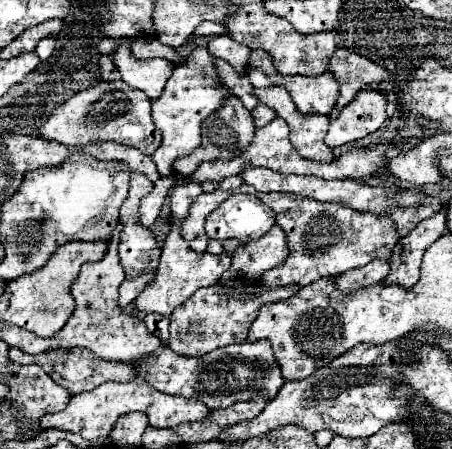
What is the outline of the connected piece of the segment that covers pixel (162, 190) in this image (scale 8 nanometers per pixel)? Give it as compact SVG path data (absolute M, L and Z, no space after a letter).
M159 178L155 182L155 188L141 200L141 208L139 208L139 220L143 226L151 228L151 224L155 222L155 218L159 216L161 204L165 200L165 196L169 194L169 188L175 184L175 178Z

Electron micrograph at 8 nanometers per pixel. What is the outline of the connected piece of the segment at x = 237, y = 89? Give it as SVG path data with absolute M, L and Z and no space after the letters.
M217 60L215 66L219 70L219 78L223 80L223 84L227 84L235 92L235 96L245 104L247 110L253 110L257 106L257 100L251 94L251 88L253 86L251 86L249 78L247 76L241 76L239 72L235 72L233 66L229 66L225 60Z

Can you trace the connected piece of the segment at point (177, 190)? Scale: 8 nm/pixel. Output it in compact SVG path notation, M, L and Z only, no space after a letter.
M183 184L183 186L175 186L171 190L171 230L163 242L163 252L161 252L161 262L159 262L159 268L157 268L157 274L153 278L153 282L149 282L143 292L135 298L133 302L133 308L143 312L143 314L149 314L149 312L155 312L155 314L163 314L163 316L169 316L173 312L175 306L179 306L181 302L185 302L195 290L199 288L205 288L205 286L211 286L211 284L217 284L217 280L221 278L221 274L229 268L229 256L227 254L209 254L209 252L195 252L193 248L189 248L189 244L181 238L181 224L187 216L187 210L189 206L193 204L193 200L203 194L203 188L201 184Z

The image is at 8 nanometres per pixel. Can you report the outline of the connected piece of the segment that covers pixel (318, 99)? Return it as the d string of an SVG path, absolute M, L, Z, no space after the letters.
M253 50L249 58L249 66L253 68L261 66L269 74L271 84L287 88L299 112L329 116L335 110L339 82L333 78L333 72L327 70L327 74L319 74L319 76L283 76L277 74L273 66L273 58L269 58L265 50Z

